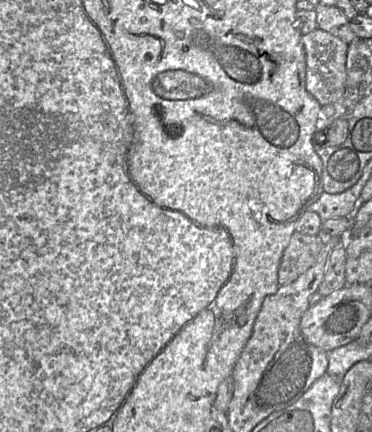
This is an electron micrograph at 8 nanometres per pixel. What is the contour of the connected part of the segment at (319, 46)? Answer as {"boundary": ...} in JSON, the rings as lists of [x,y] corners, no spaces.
{"boundary":[[[320,28],[302,35],[302,44],[306,54],[306,90],[321,106],[338,101],[343,96],[346,87],[348,44]]]}

